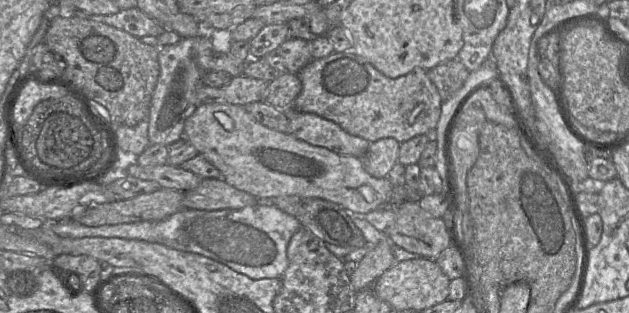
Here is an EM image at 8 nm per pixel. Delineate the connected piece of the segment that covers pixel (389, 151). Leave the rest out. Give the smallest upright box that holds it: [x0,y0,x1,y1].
[362,138,400,178]

